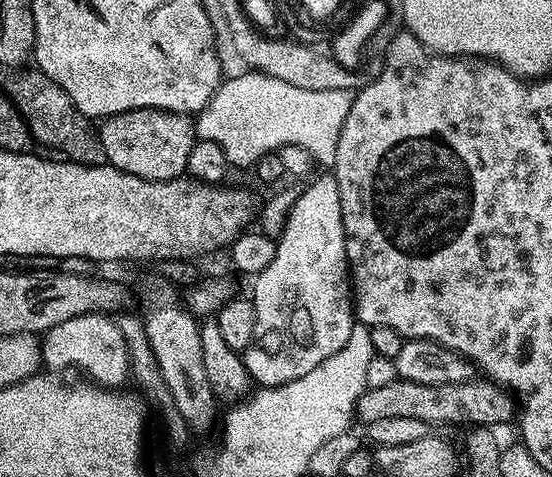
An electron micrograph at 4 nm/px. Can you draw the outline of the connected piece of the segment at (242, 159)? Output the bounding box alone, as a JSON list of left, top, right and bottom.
[194,71,354,169]

